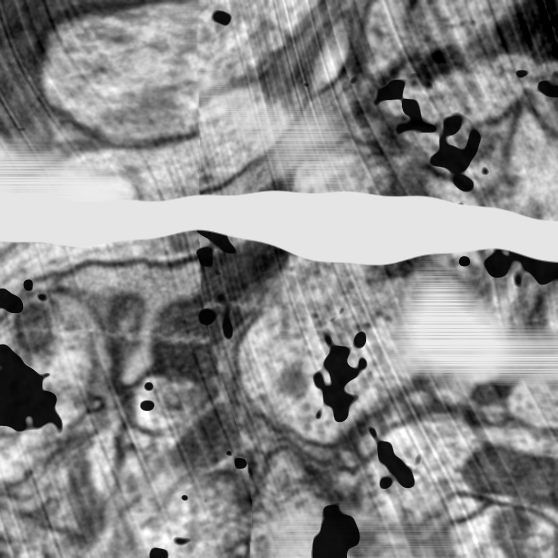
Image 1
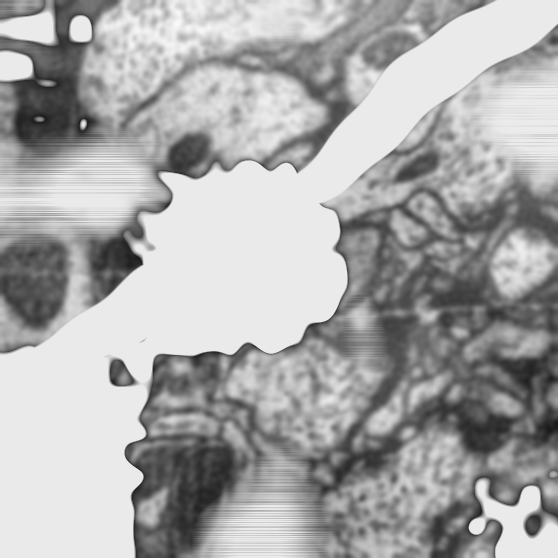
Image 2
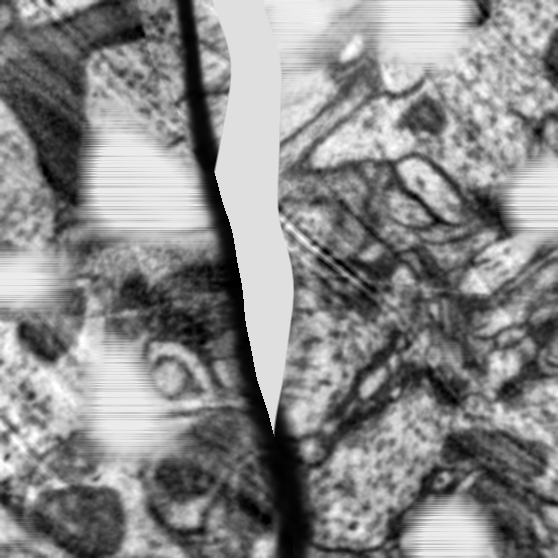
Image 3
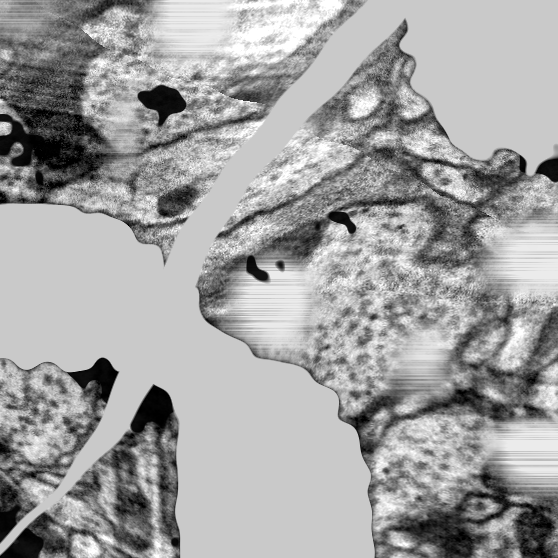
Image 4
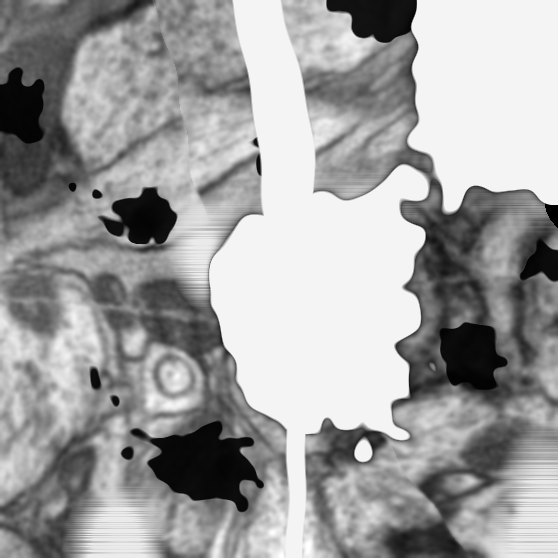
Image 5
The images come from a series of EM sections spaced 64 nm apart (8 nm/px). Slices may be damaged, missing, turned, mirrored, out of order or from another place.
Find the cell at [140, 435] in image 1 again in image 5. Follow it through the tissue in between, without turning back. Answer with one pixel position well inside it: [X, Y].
[153, 430]

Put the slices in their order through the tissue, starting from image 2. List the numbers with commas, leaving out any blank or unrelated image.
2, 3, 5, 4, 1

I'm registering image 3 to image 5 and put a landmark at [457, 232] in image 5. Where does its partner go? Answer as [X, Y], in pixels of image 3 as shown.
[452, 253]

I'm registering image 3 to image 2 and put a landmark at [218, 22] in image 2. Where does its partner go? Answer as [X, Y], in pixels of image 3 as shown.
[210, 52]

